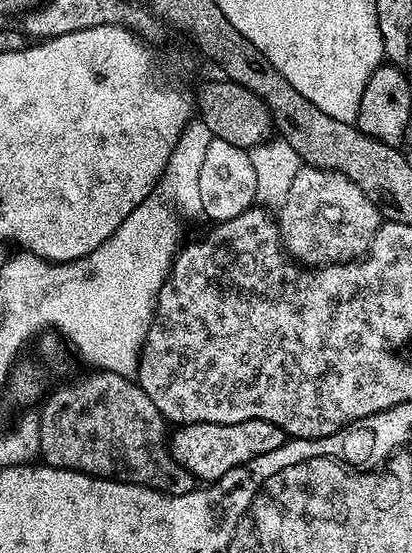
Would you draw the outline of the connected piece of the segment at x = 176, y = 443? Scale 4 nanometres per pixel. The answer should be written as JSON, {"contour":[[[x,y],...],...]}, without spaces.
{"contour":[[[244,420],[240,424],[197,422],[191,426],[179,425],[175,430],[178,431],[175,434],[173,431],[168,438],[172,456],[185,470],[192,472],[195,479],[206,484],[218,481],[256,456],[264,456],[264,452],[276,452],[276,448],[288,441],[288,435],[268,420]]]}

